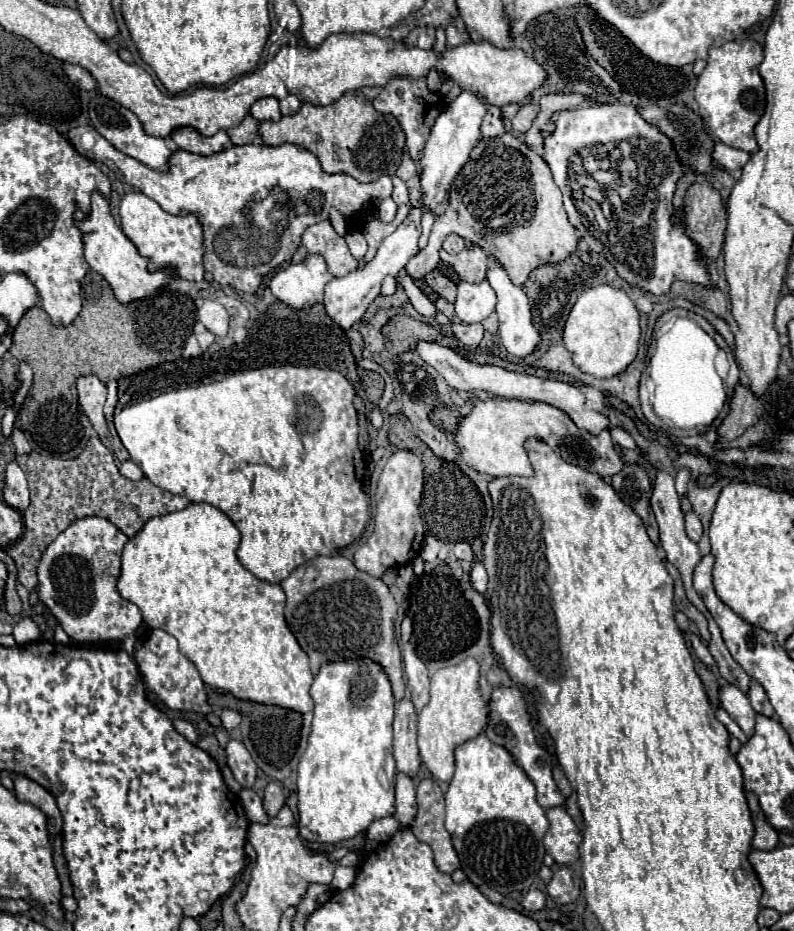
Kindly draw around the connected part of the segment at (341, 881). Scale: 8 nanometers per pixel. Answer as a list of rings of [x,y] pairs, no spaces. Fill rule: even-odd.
[[[338,866],[334,871],[332,883],[329,885],[331,891],[341,892],[349,888],[356,878],[357,871],[353,867]]]

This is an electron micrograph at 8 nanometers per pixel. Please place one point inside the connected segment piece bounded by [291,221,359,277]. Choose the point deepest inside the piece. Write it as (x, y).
(320, 239)

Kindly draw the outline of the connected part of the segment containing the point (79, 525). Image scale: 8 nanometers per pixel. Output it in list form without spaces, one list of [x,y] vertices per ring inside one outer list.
[[[83,517],[73,521],[45,549],[37,575],[39,599],[51,609],[63,631],[77,643],[119,641],[131,655],[135,631],[141,625],[141,611],[117,591],[121,573],[121,553],[129,537],[103,517]]]

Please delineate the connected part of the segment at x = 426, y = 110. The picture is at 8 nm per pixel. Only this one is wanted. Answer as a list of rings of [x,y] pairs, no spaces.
[[[391,79],[391,83],[387,83],[383,93],[373,99],[373,105],[379,113],[391,113],[399,119],[407,137],[407,153],[415,161],[419,161],[423,143],[431,133],[431,123],[435,123],[439,111],[445,107],[445,99],[439,93],[431,93],[425,85],[425,79]]]

